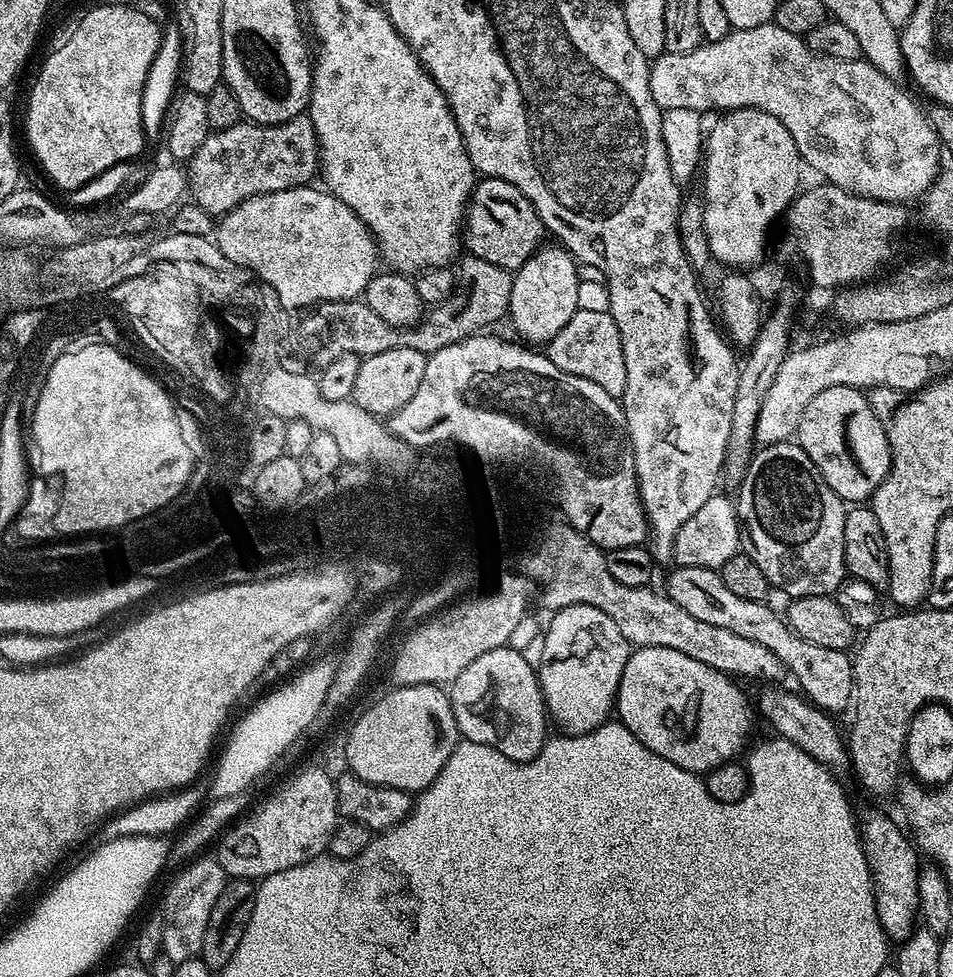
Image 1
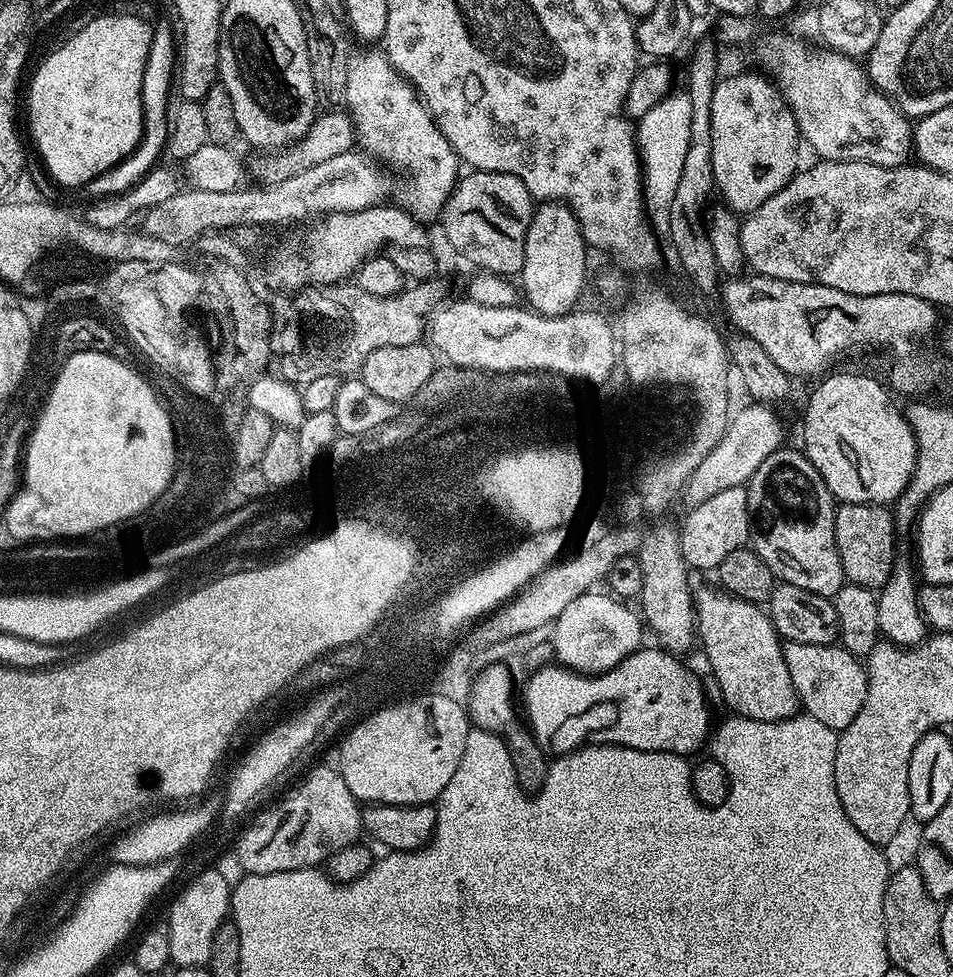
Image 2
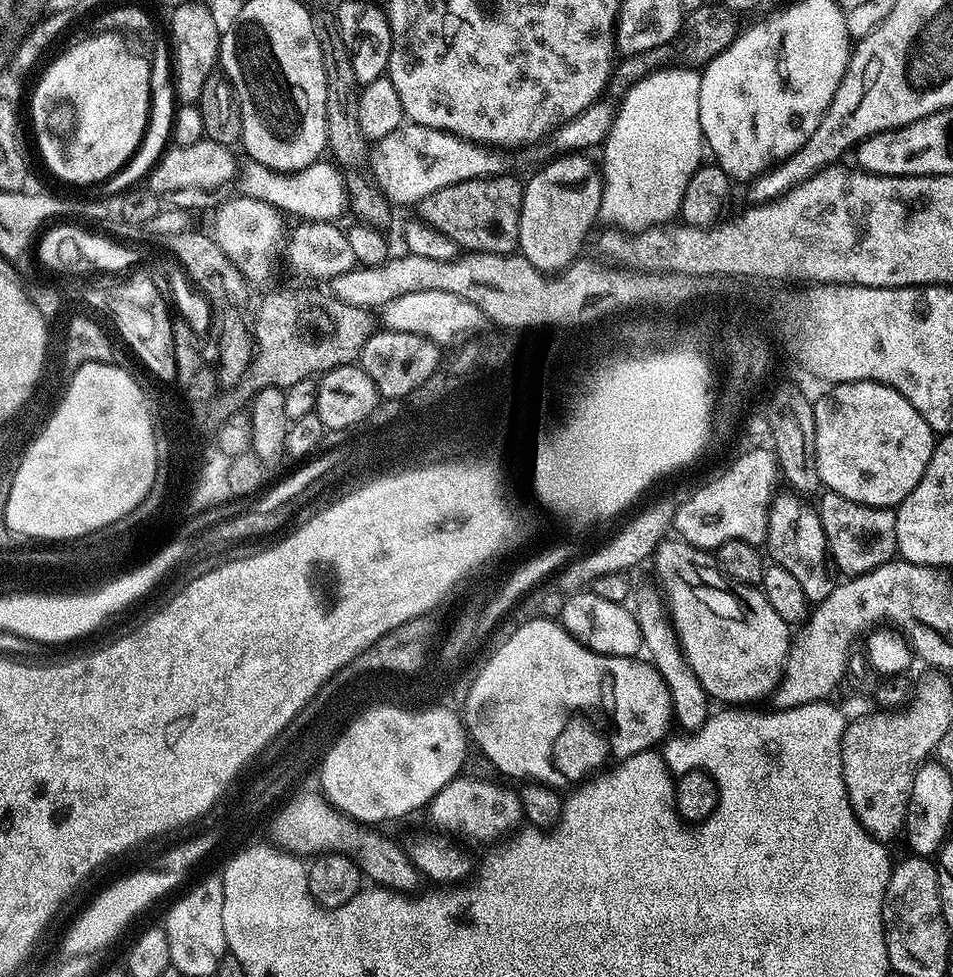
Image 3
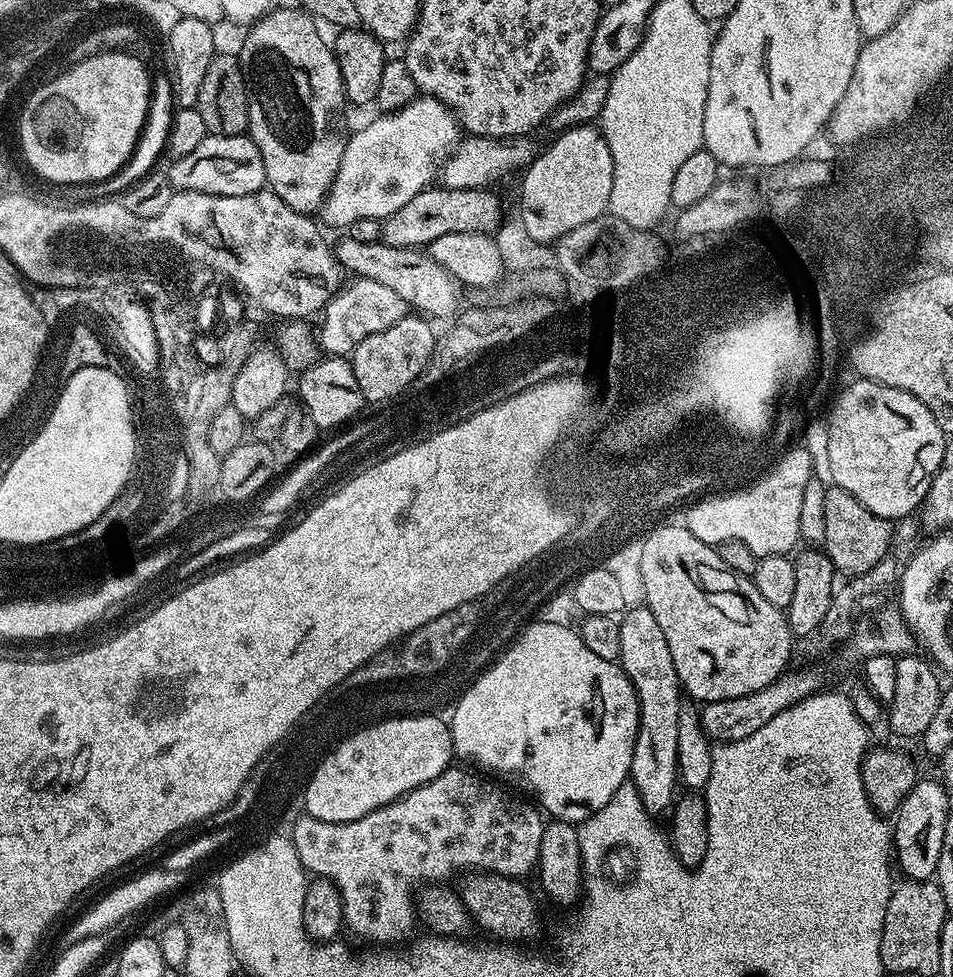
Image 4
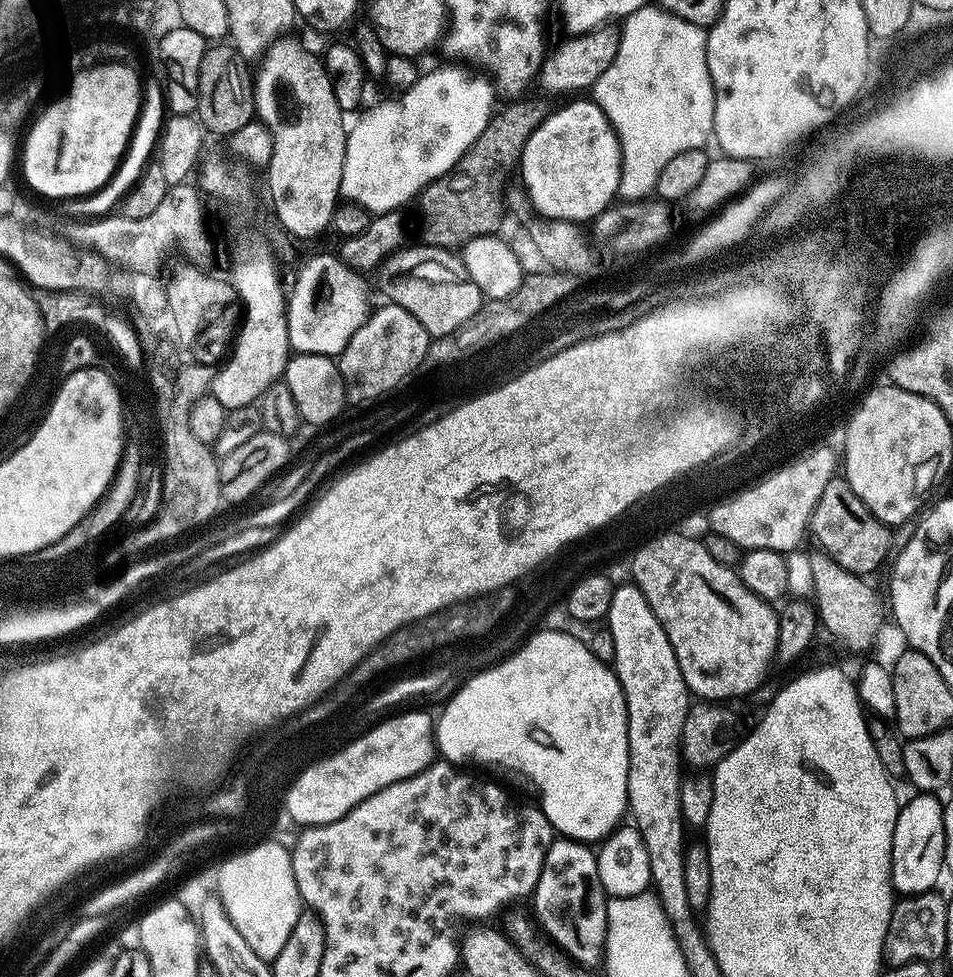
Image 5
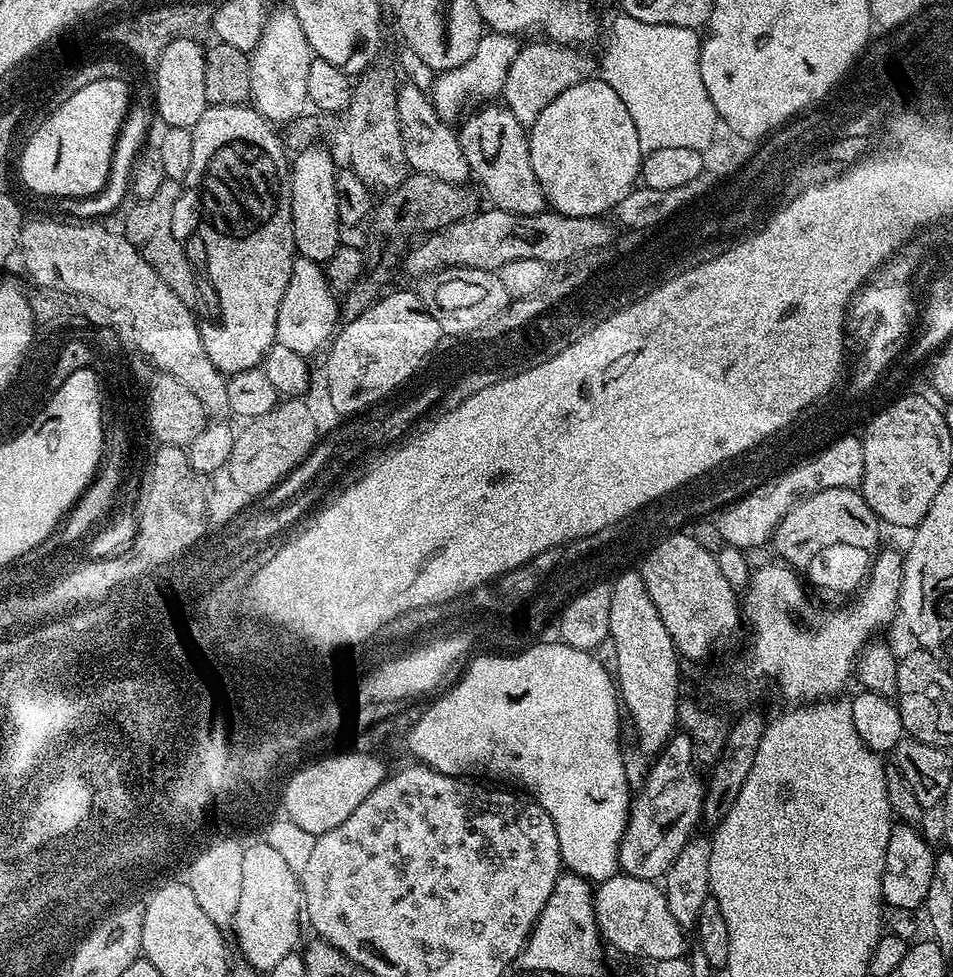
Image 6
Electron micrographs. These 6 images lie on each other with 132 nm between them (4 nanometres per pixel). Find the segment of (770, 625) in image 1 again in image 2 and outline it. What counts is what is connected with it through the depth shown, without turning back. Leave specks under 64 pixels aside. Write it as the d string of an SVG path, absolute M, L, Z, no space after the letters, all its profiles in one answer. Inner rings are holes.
M787 641L783 645L786 666L790 670L790 682L794 682L800 708L807 715L818 718L822 726L830 726L837 734L843 732L858 710L862 710L867 694L868 675L863 663L844 647L833 644L804 645Z

